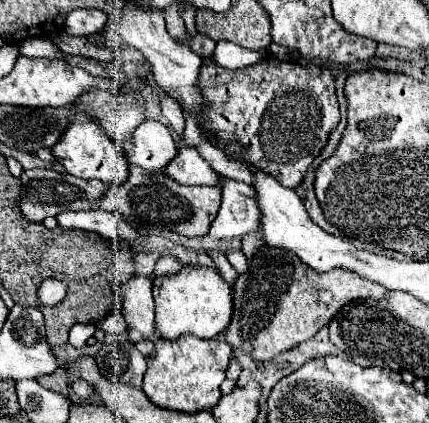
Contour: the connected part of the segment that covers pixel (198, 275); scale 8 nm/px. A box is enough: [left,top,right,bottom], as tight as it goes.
[154,267,234,339]

